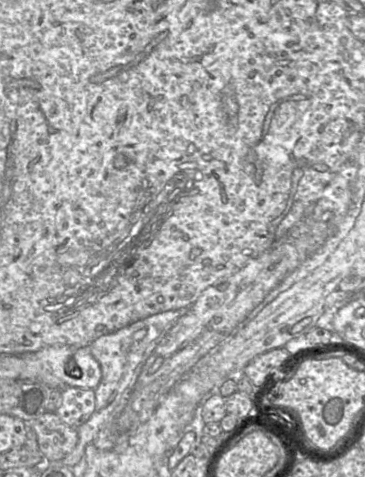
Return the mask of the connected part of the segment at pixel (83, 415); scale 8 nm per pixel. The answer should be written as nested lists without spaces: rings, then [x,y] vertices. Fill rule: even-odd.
[[[72,386],[61,389],[61,393],[61,404],[55,413],[63,422],[77,428],[86,422],[95,410],[95,391]]]

